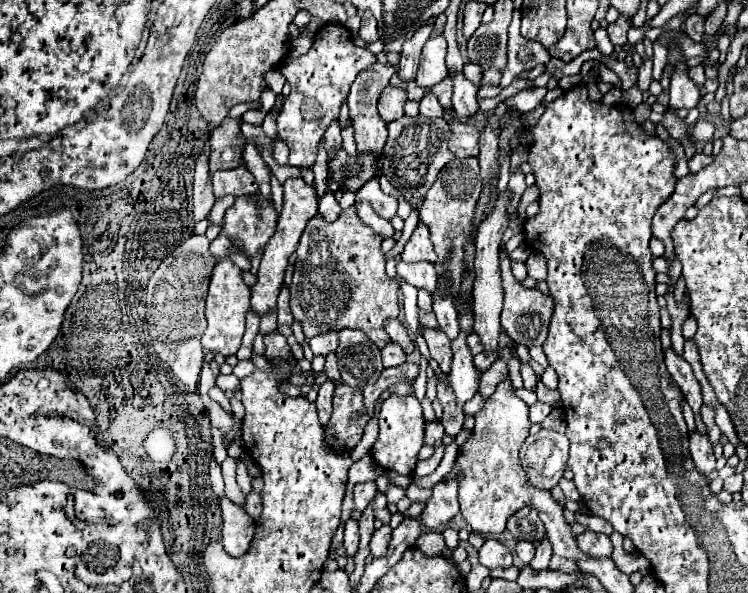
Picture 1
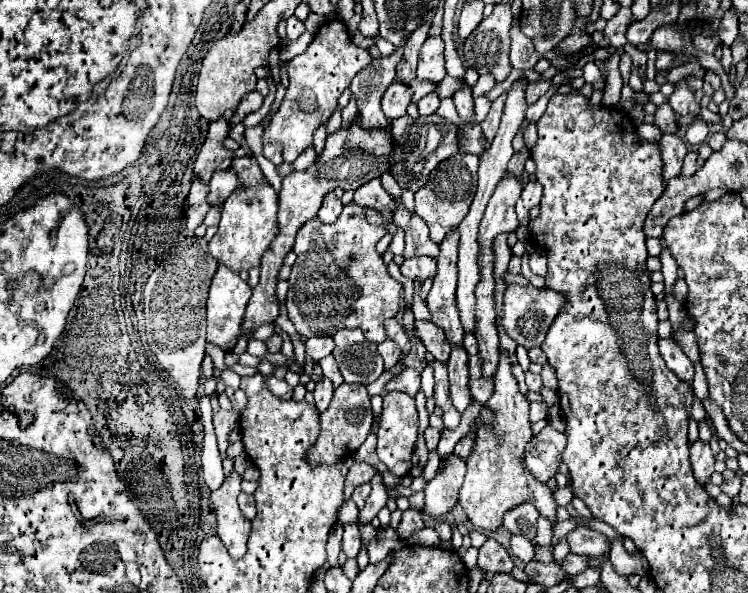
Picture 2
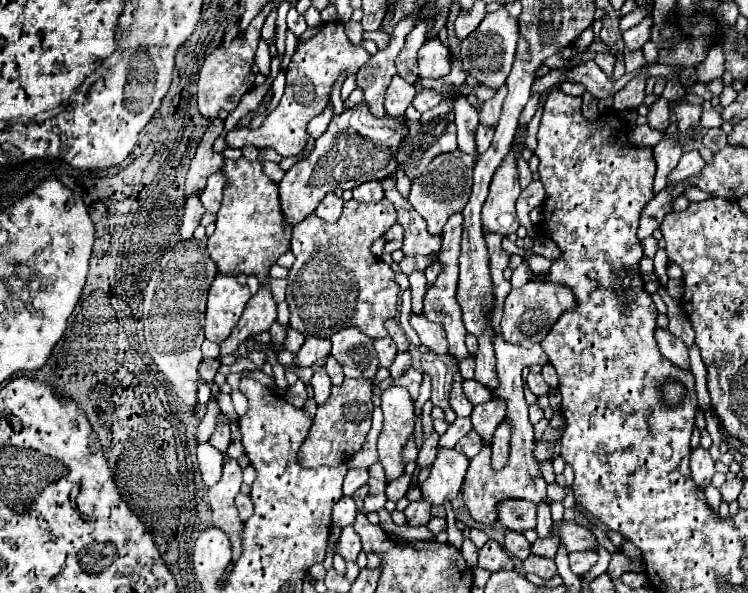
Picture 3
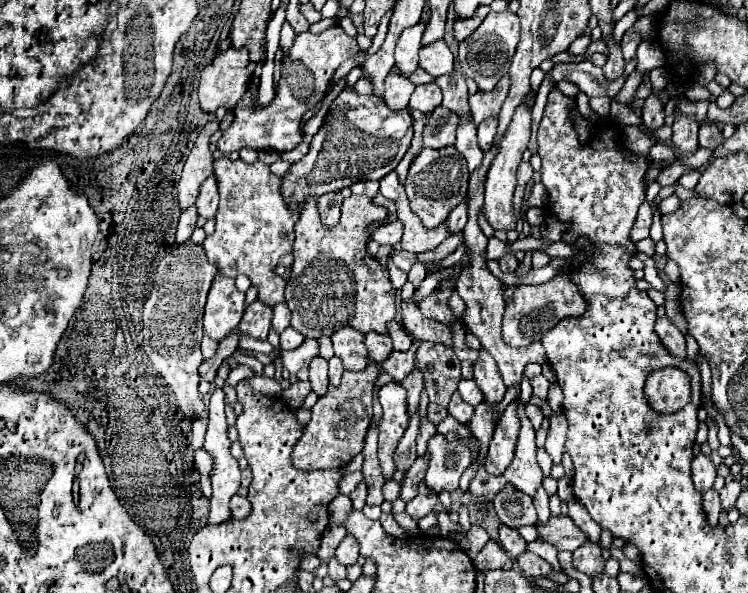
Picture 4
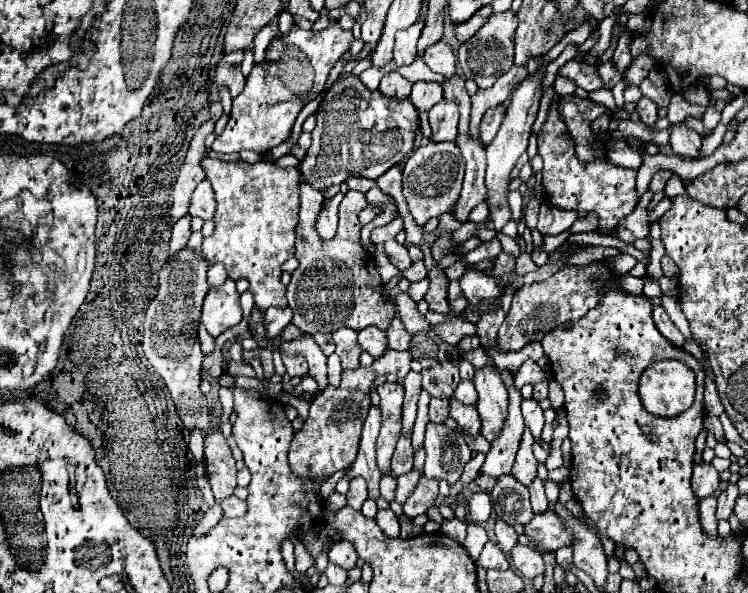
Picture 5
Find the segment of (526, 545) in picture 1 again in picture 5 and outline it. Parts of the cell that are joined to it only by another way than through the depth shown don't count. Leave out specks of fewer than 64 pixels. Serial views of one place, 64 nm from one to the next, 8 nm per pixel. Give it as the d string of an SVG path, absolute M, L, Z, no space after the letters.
M500 518L494 524L494 532L498 538L498 548L502 548L502 552L508 554L518 544L518 534L514 532L514 528L504 524L504 520L500 520Z

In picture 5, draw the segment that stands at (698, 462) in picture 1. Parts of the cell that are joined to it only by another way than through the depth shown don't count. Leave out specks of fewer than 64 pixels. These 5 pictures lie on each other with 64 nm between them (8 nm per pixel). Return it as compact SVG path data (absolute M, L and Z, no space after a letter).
M696 464L692 474L692 490L698 500L704 500L714 494L720 484L720 474L712 464Z

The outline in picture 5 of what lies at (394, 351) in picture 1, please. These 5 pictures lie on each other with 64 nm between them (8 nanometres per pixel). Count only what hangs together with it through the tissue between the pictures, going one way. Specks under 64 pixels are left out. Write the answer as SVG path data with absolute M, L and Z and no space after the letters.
M376 326L358 330L358 342L360 342L360 348L366 350L374 358L380 358L384 354L384 350L388 348L386 334L382 330L378 330Z

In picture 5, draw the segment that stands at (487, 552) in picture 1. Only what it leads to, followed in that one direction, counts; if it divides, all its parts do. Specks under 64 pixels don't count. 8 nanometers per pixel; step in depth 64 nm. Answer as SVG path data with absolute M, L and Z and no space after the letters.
M486 542L486 546L484 546L484 550L482 550L482 554L480 554L480 558L478 558L478 564L482 566L482 568L496 568L496 570L508 570L510 568L510 564L508 564L508 558L506 558L506 554L496 546L496 542Z

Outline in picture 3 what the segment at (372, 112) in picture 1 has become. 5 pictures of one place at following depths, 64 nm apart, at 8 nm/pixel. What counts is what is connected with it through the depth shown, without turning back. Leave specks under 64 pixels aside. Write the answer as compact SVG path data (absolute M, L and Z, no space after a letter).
M412 12L408 16L404 16L392 30L392 38L390 44L384 50L378 50L374 56L370 56L368 64L364 64L364 68L358 70L358 86L364 88L364 100L370 106L370 110L376 116L384 114L384 94L386 88L392 80L392 76L396 74L396 66L394 60L404 44L406 34L416 26L418 14Z

